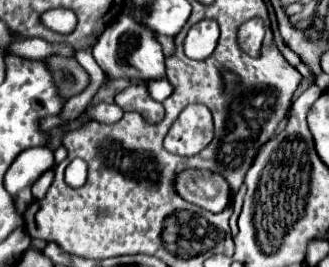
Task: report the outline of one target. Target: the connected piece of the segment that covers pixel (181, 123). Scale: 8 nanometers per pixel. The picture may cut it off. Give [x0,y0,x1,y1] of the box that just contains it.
[165,105,213,155]

